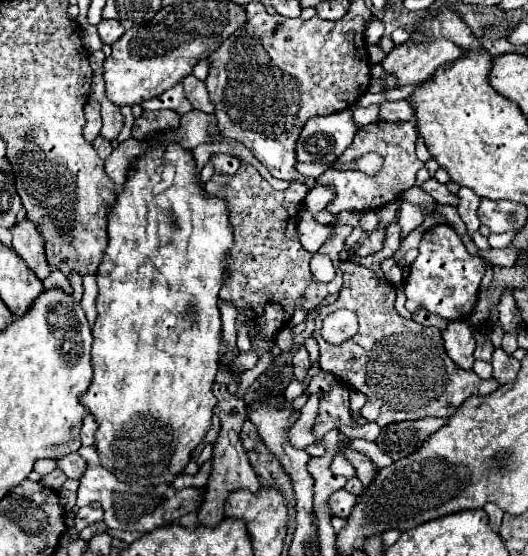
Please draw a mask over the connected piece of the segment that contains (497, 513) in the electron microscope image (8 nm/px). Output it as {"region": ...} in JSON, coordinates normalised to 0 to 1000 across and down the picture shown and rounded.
{"region":[[[922,905],[915,915],[919,915],[919,923],[926,926],[930,948],[941,955],[941,951],[945,951],[945,944],[949,944],[949,933],[953,933],[953,915],[945,915],[941,908],[930,908],[930,905]]]}

